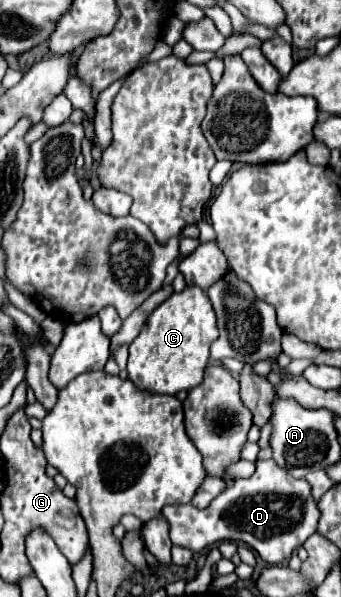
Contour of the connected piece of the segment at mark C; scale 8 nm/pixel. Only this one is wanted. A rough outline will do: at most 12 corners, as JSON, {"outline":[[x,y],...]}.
{"outline":[[172,293],[130,343],[138,391],[200,385],[218,337],[206,293]]}

